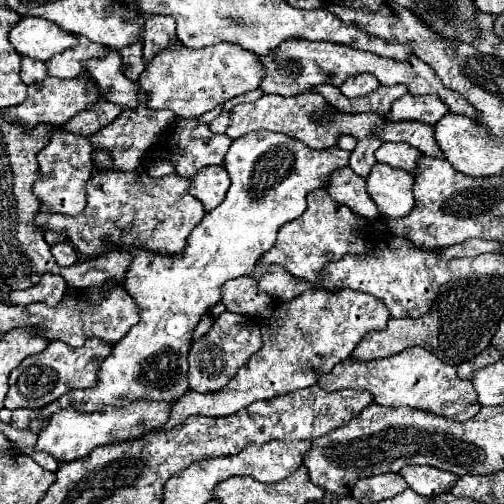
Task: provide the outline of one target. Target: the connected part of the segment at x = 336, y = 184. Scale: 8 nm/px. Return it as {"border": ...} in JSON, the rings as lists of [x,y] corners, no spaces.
{"border":[[[346,166],[342,170],[332,172],[324,188],[336,202],[352,208],[352,212],[356,212],[358,216],[366,216],[366,218],[378,216],[376,204],[366,192],[366,180],[356,172],[352,172],[352,168]]]}

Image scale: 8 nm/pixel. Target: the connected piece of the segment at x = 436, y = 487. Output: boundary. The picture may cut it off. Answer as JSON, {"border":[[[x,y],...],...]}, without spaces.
{"border":[[[404,466],[400,474],[420,496],[438,496],[442,492],[450,492],[452,484],[458,480],[458,476],[450,476],[450,472],[432,466]]]}

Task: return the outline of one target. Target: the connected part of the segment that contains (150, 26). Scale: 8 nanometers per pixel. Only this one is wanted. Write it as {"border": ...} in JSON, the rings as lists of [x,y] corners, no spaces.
{"border":[[[148,16],[144,28],[144,60],[150,62],[160,50],[176,42],[176,22],[172,16]]]}

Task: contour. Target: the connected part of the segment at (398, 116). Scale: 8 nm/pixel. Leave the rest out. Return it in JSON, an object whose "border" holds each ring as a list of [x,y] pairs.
{"border":[[[404,94],[392,104],[390,120],[392,122],[422,122],[434,126],[444,114],[448,114],[448,108],[444,106],[438,96],[410,96]]]}

